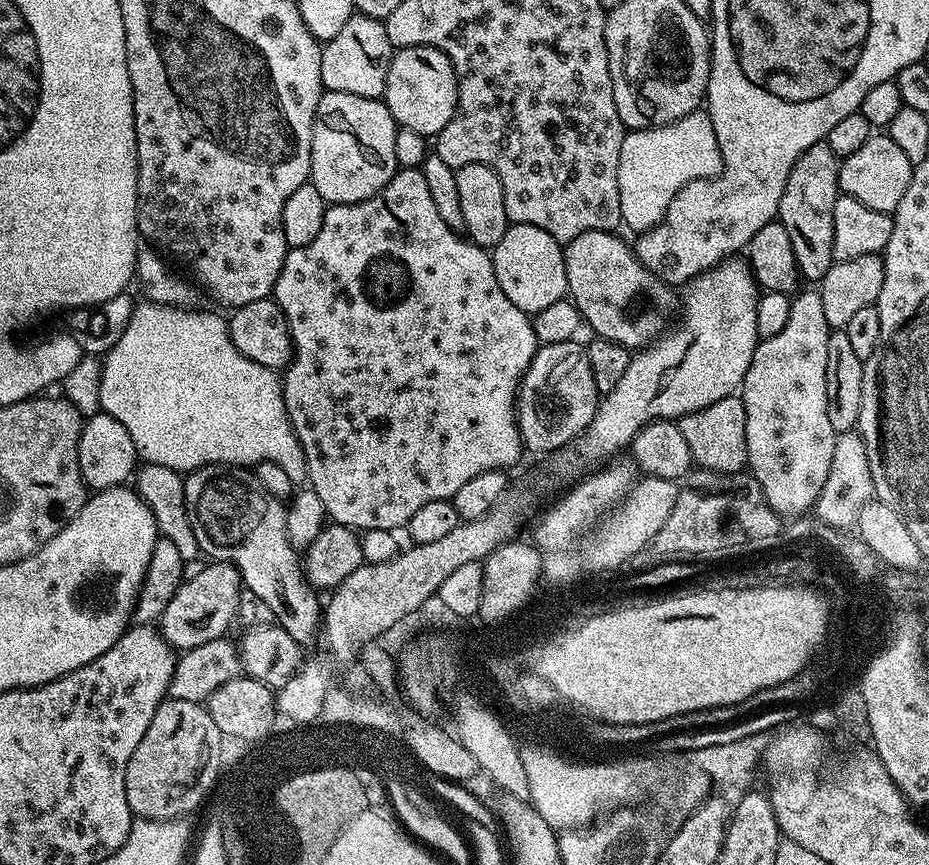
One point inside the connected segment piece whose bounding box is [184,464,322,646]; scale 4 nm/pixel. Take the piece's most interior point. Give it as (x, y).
(237, 521)

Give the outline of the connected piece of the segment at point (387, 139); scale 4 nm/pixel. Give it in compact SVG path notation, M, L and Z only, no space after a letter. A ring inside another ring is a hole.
M325 91L312 123L312 175L310 182L329 205L357 204L378 194L398 170L394 158L394 134L398 125L383 99L358 98L358 94Z

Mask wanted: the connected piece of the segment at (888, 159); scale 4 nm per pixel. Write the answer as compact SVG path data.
M874 134L854 154L840 160L841 193L858 198L870 210L895 213L902 194L906 194L906 186L910 186L913 167L910 158L906 158L906 153L888 135Z

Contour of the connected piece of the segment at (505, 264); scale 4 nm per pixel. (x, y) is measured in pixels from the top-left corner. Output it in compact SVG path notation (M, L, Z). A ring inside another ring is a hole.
M509 223L506 234L502 234L502 242L491 249L490 255L502 294L506 294L518 310L534 314L565 299L568 283L564 249L557 240L550 238L550 234L546 234L546 230L538 230L538 226L529 224Z

